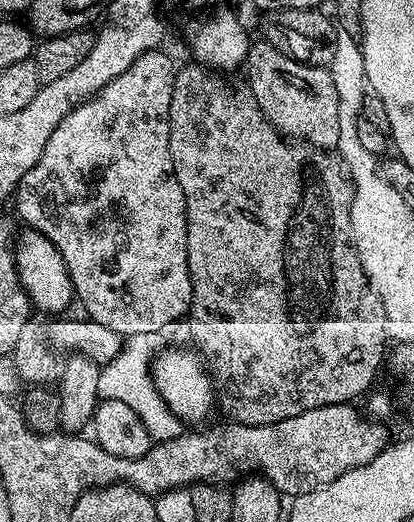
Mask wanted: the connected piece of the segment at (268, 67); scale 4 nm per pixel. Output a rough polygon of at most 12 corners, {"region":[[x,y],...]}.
{"region":[[251,45],[255,106],[287,139],[340,140],[329,69]]}

